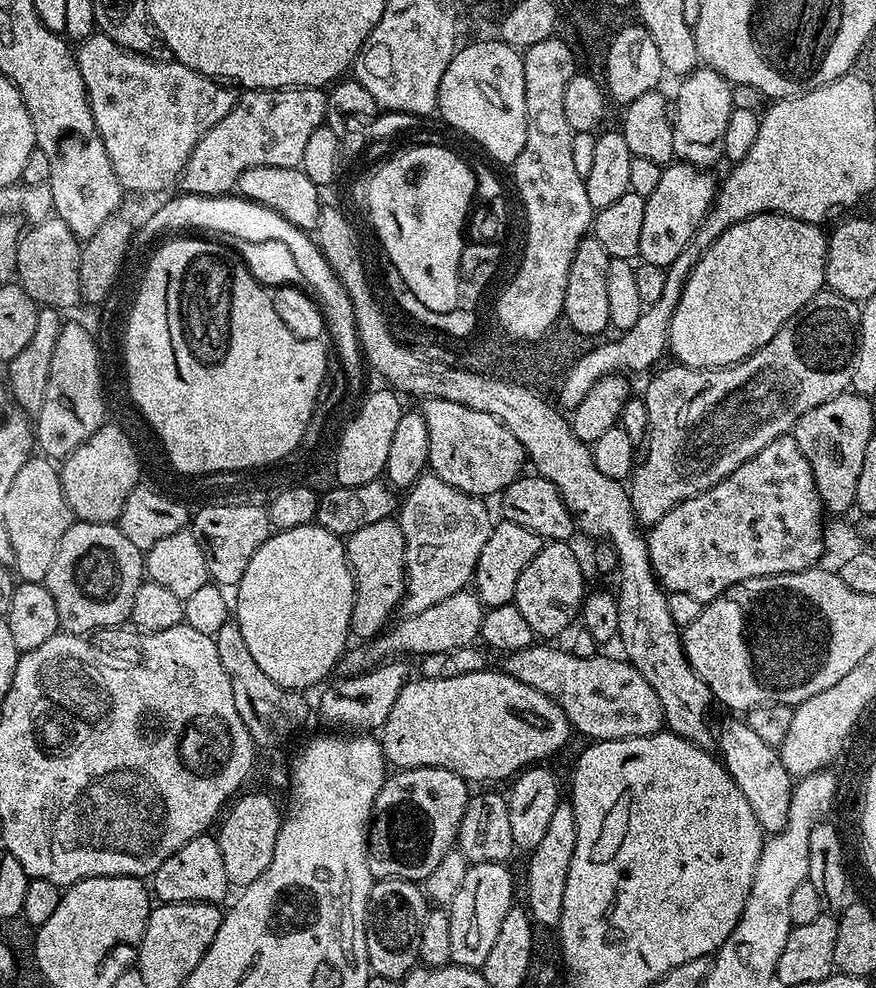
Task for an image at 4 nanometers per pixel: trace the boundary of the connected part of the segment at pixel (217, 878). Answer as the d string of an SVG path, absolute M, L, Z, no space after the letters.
M205 834L190 838L182 850L174 850L151 877L150 888L161 904L220 904L229 899L230 885L226 865L222 862L220 841L215 835Z

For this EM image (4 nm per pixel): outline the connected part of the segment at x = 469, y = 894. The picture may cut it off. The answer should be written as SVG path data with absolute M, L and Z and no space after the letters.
M507 863L474 864L469 867L466 879L454 894L448 908L450 918L450 950L452 963L461 964L464 968L483 969L494 942L497 941L498 930L507 912L514 906L512 900L512 872Z

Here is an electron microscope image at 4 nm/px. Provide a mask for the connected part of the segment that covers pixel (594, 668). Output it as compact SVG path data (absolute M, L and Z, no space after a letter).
M533 642L522 650L514 650L503 657L502 670L513 676L518 682L546 694L566 714L569 725L576 728L581 737L589 741L621 740L635 736L652 736L665 727L662 702L658 702L658 694L633 664L627 659L611 660L608 656L597 654L590 658L578 658L567 647L555 648L552 642Z

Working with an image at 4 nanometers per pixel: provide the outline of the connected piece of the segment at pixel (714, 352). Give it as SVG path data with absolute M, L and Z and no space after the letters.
M766 212L763 216L751 216L748 220L730 226L730 230L721 234L700 255L699 262L693 266L691 274L688 275L688 281L682 290L682 298L678 298L678 306L674 310L674 316L668 331L668 346L671 355L676 355L675 359L686 368L728 368L732 364L742 362L762 346L766 346L766 342L770 342L770 338L774 338L774 334L778 334L778 330L782 330L785 322L794 314L798 314L798 310L802 310L802 306L806 306L806 302L810 302L810 298L817 296L825 287L824 271L826 270L826 258L828 257L828 236L826 232L823 232L824 230L819 224L811 224L810 222L802 222L798 218L781 216L779 212Z

